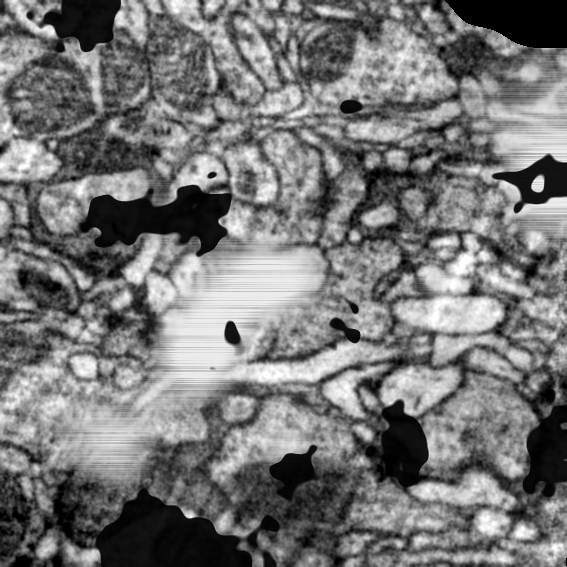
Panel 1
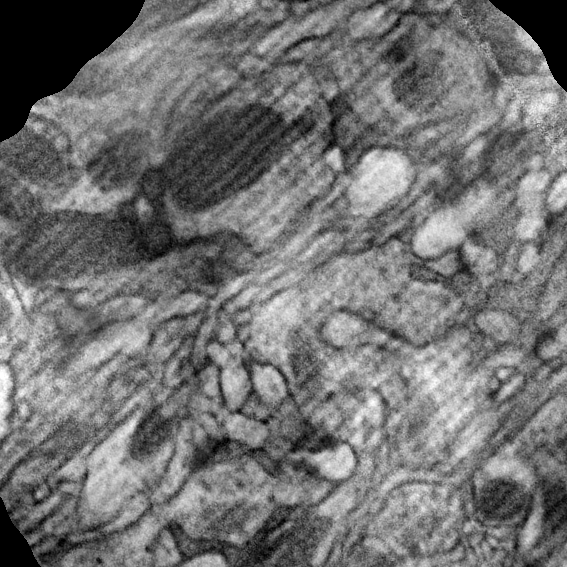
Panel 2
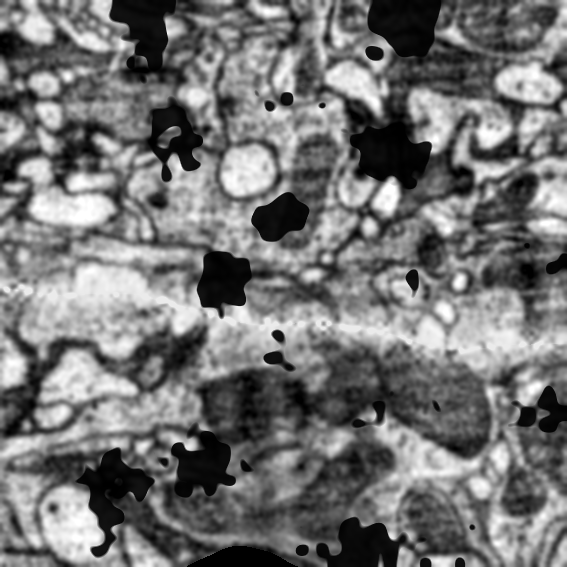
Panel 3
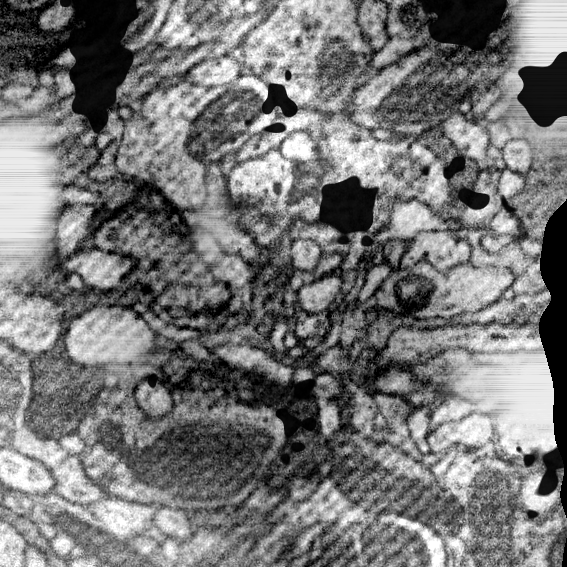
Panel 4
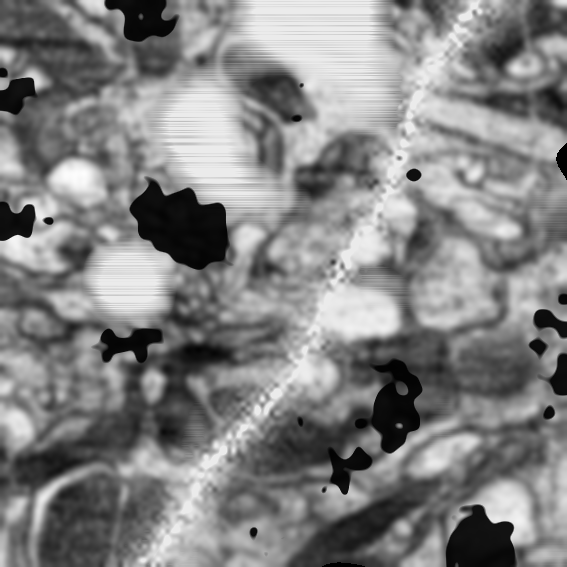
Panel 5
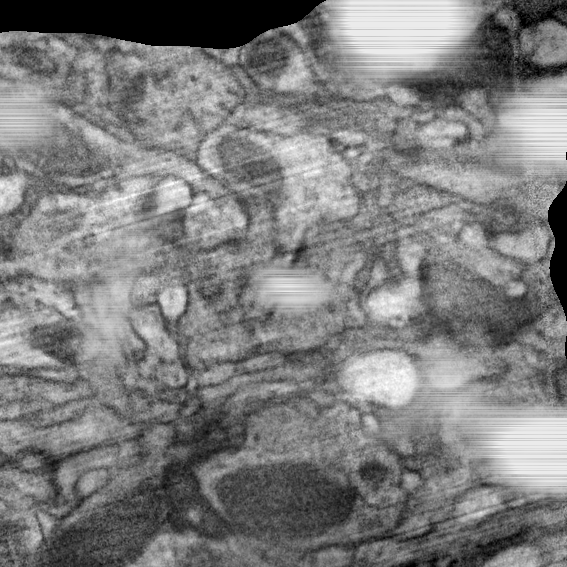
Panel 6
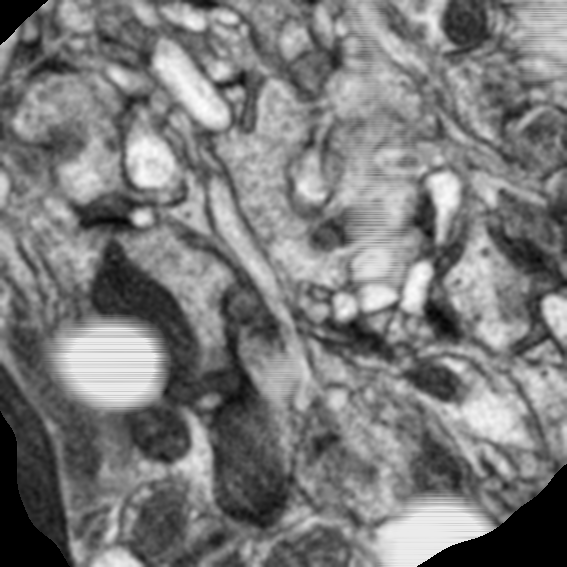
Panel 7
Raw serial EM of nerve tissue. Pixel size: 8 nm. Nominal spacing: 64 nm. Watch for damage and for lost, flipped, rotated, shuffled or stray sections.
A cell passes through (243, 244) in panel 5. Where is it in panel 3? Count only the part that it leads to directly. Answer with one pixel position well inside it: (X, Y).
(247, 171)

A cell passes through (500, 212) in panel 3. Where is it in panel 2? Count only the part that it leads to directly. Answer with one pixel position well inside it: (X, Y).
(132, 458)

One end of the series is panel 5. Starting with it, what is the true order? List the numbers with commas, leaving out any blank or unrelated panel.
5, 4, 6, 2, 7, 1, 3

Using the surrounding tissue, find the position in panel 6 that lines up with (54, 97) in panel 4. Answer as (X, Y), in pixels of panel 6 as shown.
(419, 136)

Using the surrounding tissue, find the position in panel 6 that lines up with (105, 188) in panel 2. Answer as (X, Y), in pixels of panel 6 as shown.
(177, 552)

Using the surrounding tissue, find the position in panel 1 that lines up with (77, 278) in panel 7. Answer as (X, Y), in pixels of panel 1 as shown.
(358, 521)

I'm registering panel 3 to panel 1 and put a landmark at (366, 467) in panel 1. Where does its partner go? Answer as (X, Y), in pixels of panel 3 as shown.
(188, 370)

